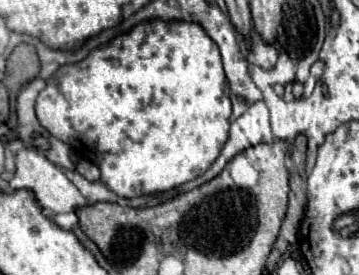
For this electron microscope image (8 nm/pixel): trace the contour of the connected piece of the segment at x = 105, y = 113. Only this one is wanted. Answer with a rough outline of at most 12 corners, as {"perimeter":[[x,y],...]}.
{"perimeter":[[196,23],[134,27],[38,95],[126,199],[192,181],[232,113]]}

